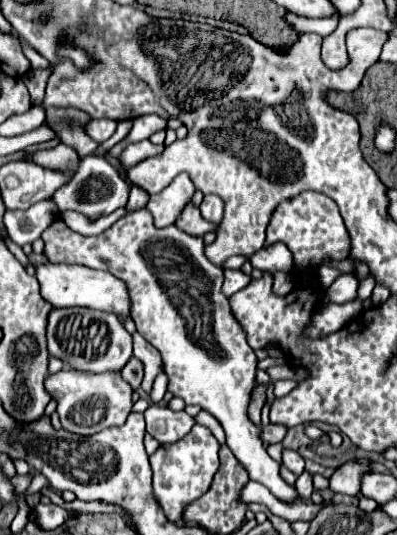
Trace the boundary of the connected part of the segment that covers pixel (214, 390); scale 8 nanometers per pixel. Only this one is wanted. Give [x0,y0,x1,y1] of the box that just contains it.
[43,209,299,503]

